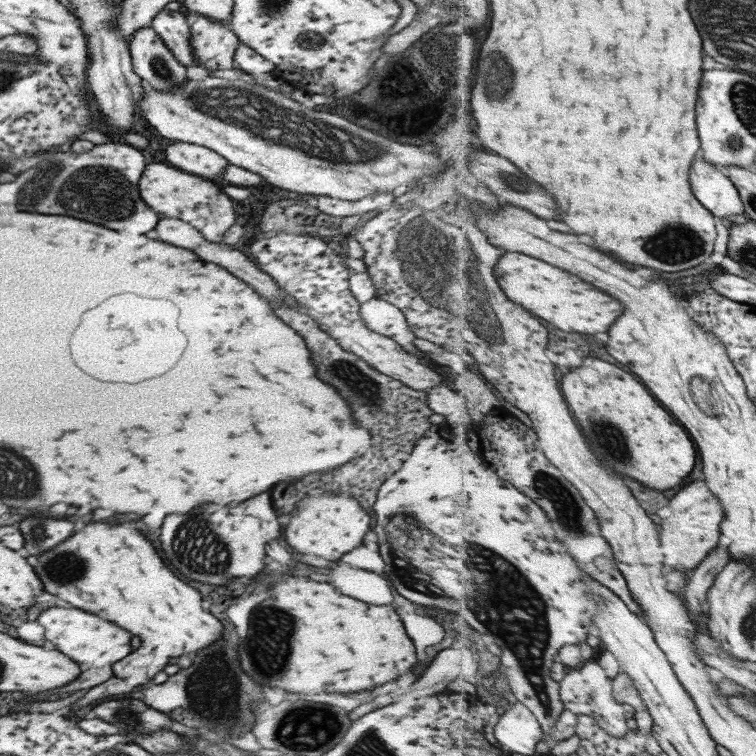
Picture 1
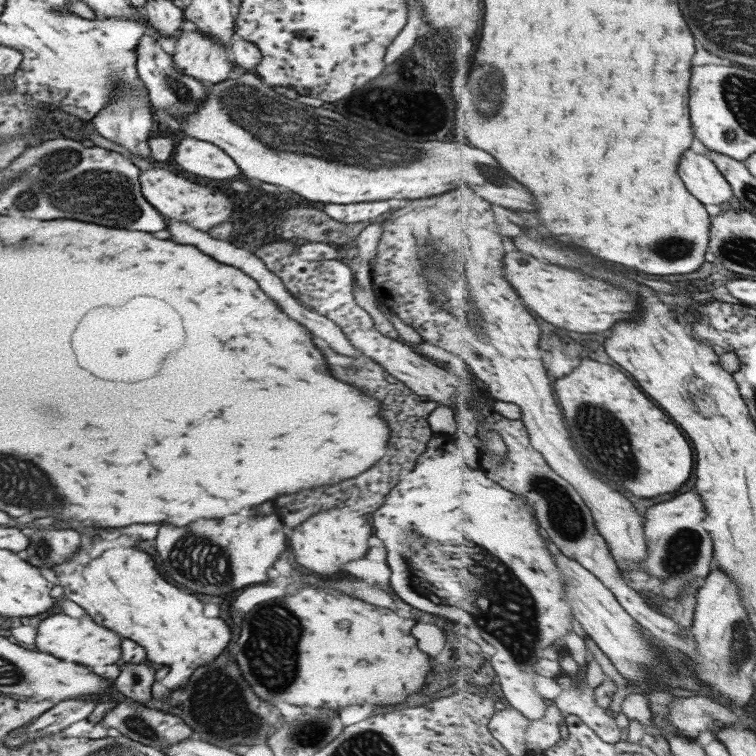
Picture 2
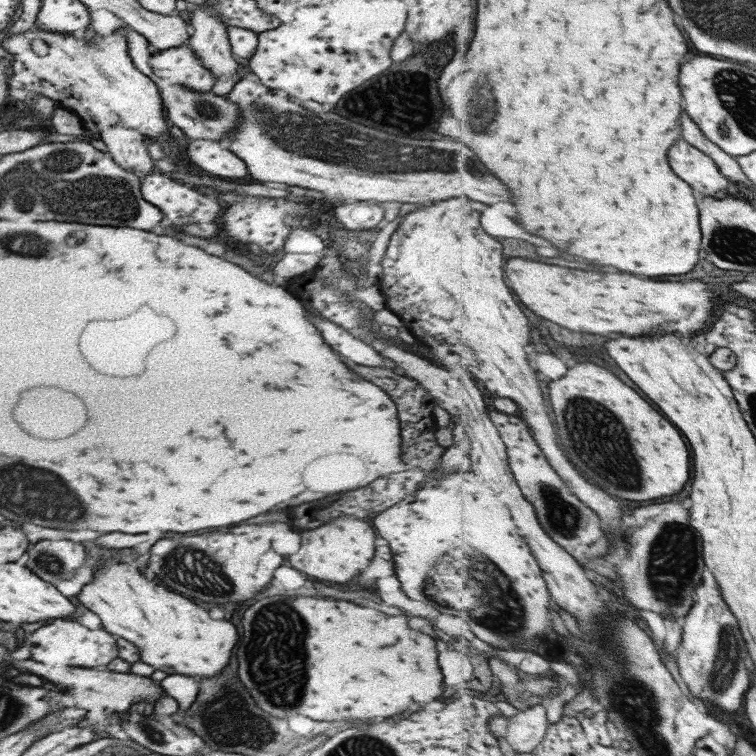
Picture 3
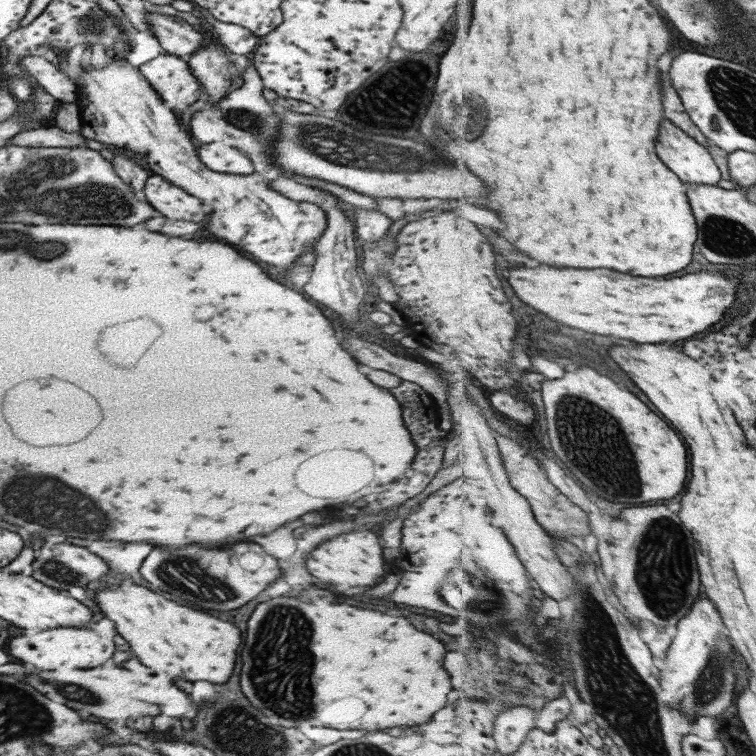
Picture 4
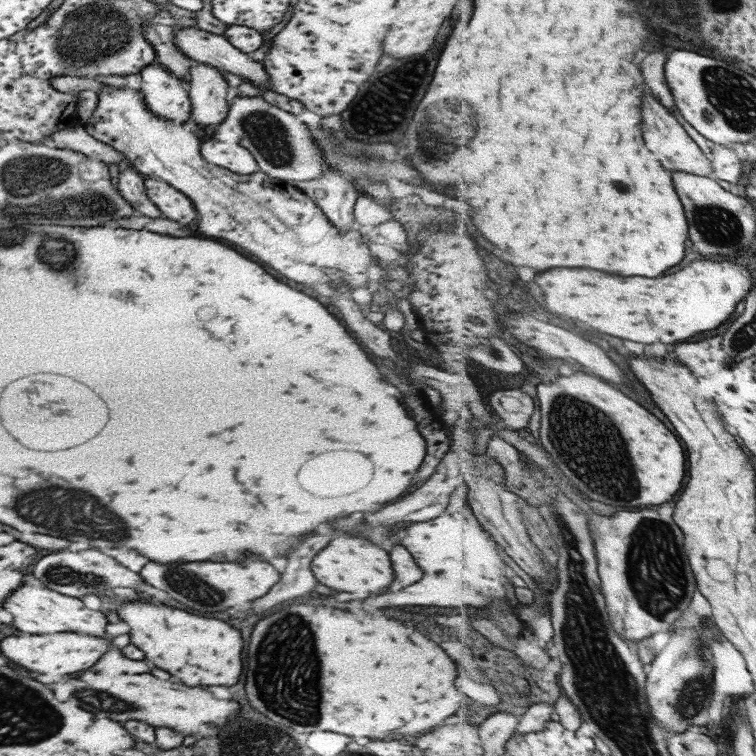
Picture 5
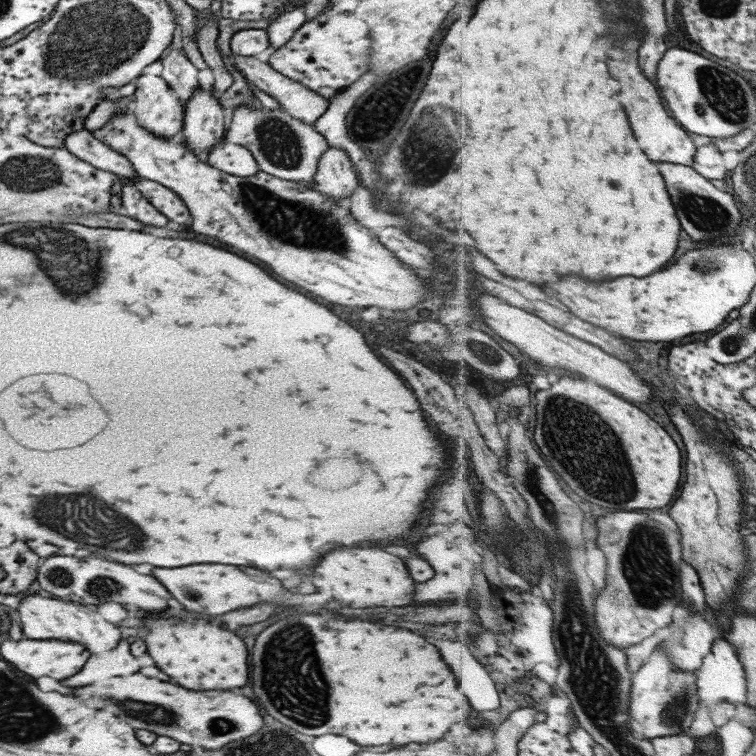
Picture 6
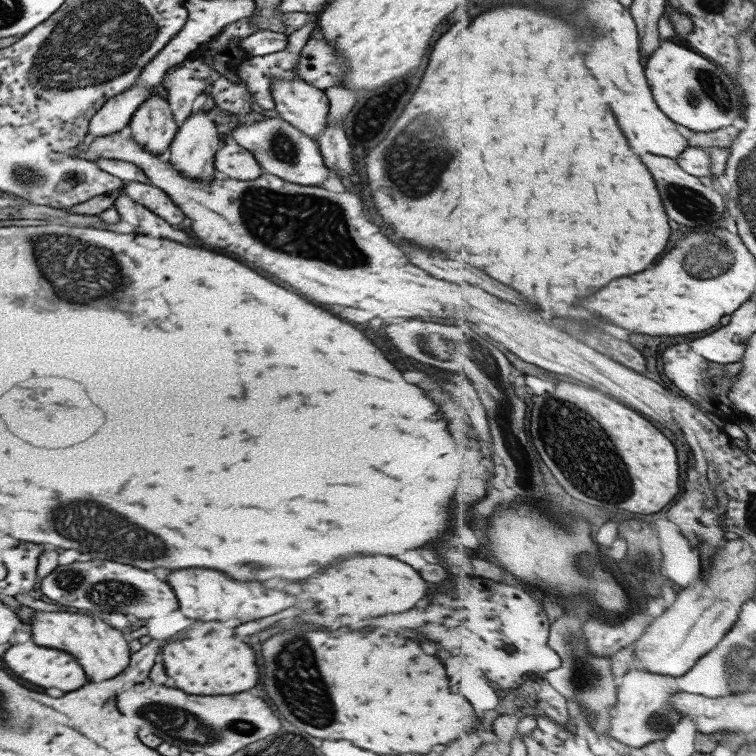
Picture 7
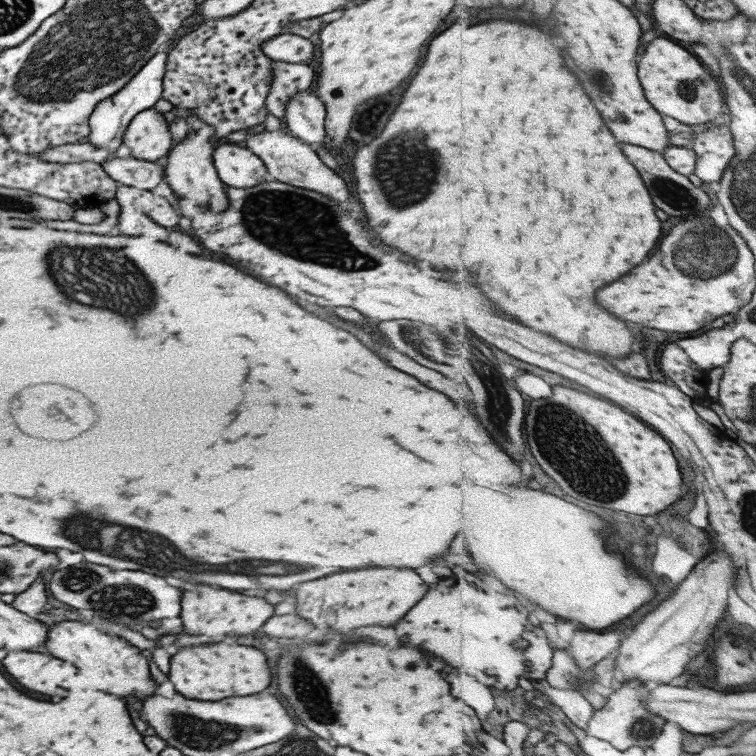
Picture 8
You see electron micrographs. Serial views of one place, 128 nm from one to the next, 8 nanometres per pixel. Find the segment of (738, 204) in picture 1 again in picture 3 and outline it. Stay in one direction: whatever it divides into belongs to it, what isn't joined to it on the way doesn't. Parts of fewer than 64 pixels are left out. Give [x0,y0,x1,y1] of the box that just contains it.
[670,138,731,196]

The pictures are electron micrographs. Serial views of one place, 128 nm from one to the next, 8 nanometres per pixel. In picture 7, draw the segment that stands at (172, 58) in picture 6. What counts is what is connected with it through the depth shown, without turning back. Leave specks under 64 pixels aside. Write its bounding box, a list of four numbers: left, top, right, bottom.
[162,64,206,128]

